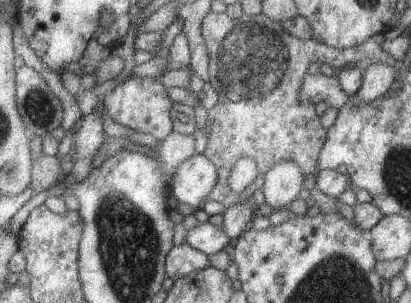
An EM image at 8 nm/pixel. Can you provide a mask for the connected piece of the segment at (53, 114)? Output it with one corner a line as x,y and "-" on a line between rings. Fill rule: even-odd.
25,64
17,70
17,103
31,136
43,138
64,120
62,100
50,90
42,74

